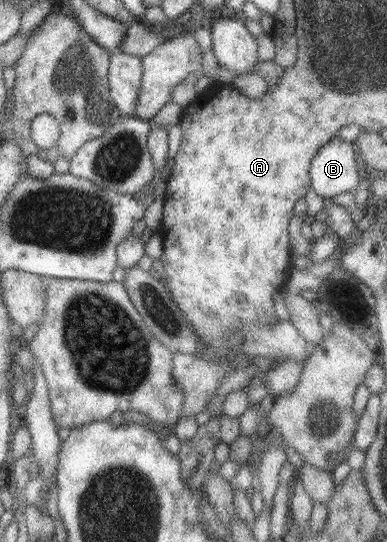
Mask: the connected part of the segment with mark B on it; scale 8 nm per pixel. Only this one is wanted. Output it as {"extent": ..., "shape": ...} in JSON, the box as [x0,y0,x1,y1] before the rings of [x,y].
{"extent":[309,138,358,199],"shape":[[[338,138],[328,140],[314,154],[309,164],[309,187],[322,199],[354,192],[358,170],[354,162],[354,146]]]}

